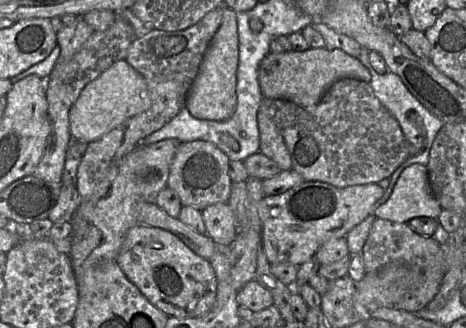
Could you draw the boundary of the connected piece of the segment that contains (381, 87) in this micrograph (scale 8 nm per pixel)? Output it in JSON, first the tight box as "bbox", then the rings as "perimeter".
{"bbox":[358,47,440,147],"perimeter":[[[362,47],[358,60],[371,74],[369,84],[374,94],[390,114],[396,118],[404,136],[415,147],[418,147],[418,140],[414,136],[417,125],[415,120],[410,120],[409,115],[411,112],[417,113],[422,119],[422,129],[425,130],[427,144],[428,140],[431,140],[435,134],[435,120],[440,121],[440,119],[412,95],[397,74],[391,72],[386,74],[377,73],[370,63],[369,52],[370,50]]]}

